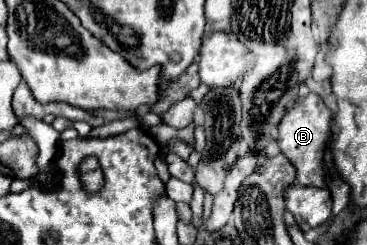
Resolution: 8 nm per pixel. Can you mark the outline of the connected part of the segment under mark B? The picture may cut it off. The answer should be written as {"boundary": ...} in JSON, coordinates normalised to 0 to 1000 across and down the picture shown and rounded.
{"boundary":[[[845,380],[834,396],[812,396],[801,429],[785,445],[785,461],[763,486],[757,510],[757,592],[763,616],[790,649],[790,665],[807,682],[812,722],[807,739],[817,755],[850,755],[850,763],[894,763],[894,739],[883,739],[883,714],[894,714],[888,690],[888,576],[905,543],[905,453],[883,429],[877,396],[861,380]]]}

